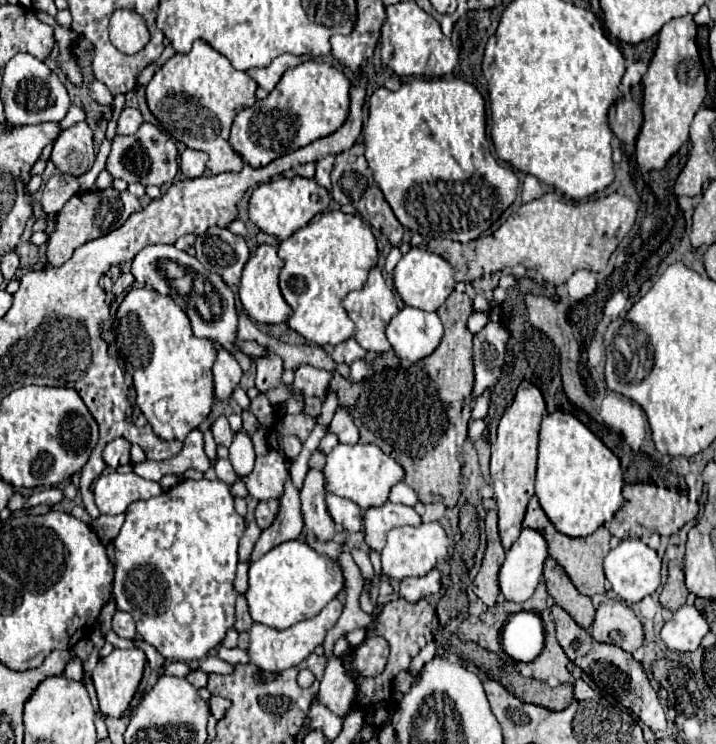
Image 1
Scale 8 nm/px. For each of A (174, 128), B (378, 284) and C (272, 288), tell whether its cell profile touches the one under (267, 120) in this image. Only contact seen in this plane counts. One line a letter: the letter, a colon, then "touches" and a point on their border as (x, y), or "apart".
A: touches (230, 132)
B: apart
C: apart

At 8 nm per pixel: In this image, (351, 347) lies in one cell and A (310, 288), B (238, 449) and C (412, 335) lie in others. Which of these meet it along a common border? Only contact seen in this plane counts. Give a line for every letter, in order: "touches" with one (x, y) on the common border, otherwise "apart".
A: touches (339, 343)
B: apart
C: apart

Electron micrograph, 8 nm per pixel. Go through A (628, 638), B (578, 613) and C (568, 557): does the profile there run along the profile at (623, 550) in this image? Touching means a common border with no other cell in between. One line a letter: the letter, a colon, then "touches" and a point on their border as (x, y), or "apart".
A: touches (621, 599)
B: apart
C: touches (603, 570)

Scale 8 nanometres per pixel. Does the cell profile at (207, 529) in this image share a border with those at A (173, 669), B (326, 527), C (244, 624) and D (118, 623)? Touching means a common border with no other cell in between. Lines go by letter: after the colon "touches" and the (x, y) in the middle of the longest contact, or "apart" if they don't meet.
A: touches (182, 661)
B: apart
C: touches (234, 610)
D: touches (132, 618)

